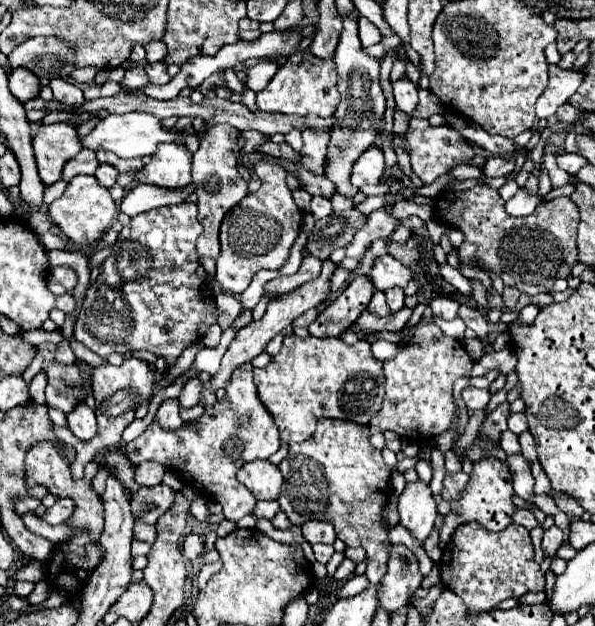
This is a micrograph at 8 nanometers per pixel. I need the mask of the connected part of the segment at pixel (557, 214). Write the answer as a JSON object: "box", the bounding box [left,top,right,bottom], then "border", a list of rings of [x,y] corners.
{"box":[433,186,579,296],"border":[[[477,186],[473,190],[461,192],[461,194],[449,194],[449,200],[439,200],[433,210],[433,220],[459,228],[465,234],[465,242],[457,248],[461,262],[469,264],[471,258],[477,258],[479,268],[491,268],[497,276],[503,278],[507,286],[519,288],[527,296],[537,296],[541,292],[547,292],[557,278],[567,278],[571,274],[571,268],[579,262],[577,260],[577,224],[579,224],[579,210],[571,202],[571,198],[555,198],[551,202],[545,202],[545,206],[537,206],[533,214],[527,218],[513,218],[505,212],[505,200],[499,196],[495,188],[489,186]]]}

